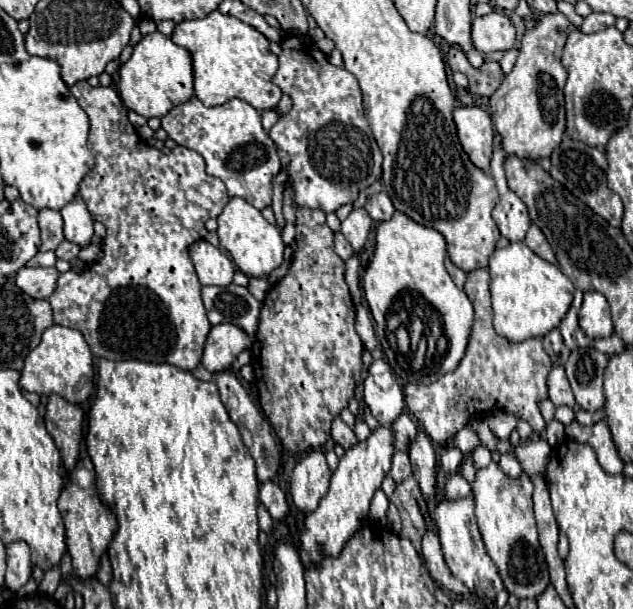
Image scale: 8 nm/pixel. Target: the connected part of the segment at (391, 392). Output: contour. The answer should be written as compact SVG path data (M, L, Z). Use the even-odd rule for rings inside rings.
M373 367L367 371L365 383L363 383L363 403L367 405L367 409L371 411L371 415L379 421L379 425L391 425L393 419L397 419L397 415L401 415L405 401L403 401L403 389L401 385L395 381L391 383L387 389L381 389L375 383L373 377Z

